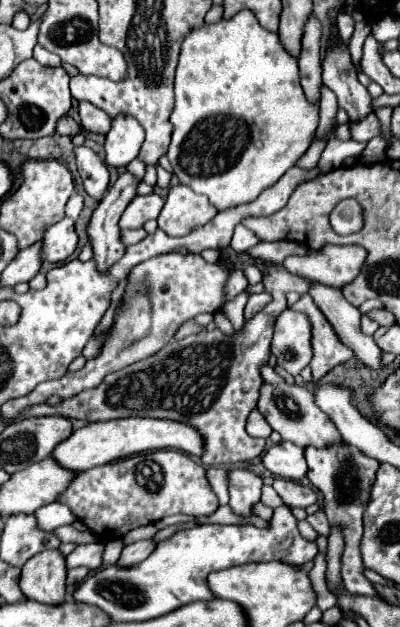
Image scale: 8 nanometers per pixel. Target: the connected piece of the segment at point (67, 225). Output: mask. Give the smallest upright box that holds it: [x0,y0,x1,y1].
[44,218,78,262]

